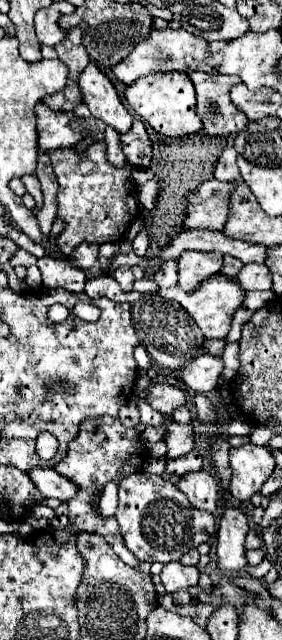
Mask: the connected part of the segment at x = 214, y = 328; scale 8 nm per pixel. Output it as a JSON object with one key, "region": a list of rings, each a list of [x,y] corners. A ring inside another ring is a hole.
{"region":[[[215,274],[211,278],[207,278],[197,290],[193,292],[185,292],[179,284],[159,290],[157,294],[161,294],[167,300],[177,300],[195,320],[195,324],[201,328],[201,332],[205,334],[205,338],[225,338],[231,330],[231,320],[235,316],[235,312],[243,306],[245,300],[245,290],[241,288],[241,284],[225,274]]]}

